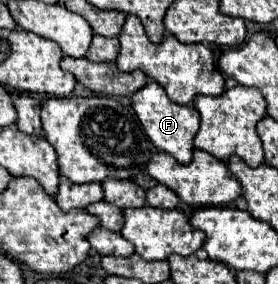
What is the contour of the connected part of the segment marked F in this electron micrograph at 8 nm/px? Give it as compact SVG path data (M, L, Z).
M148 82L144 88L140 88L140 92L136 92L132 96L132 108L140 120L140 124L144 126L144 132L148 134L148 138L152 140L152 144L162 150L168 152L170 156L174 156L180 164L188 164L192 158L192 140L194 134L198 132L198 124L200 124L200 114L192 104L180 106L172 100L168 100L164 88L160 88L160 84L156 82Z

